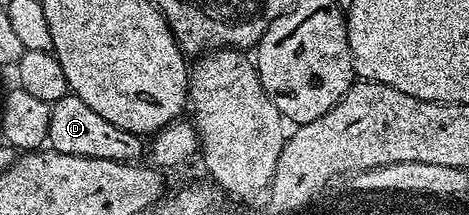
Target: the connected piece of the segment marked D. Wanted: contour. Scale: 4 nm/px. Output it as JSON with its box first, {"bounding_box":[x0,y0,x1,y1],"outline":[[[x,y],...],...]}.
{"bounding_box":[47,92,146,162],"outline":[[[71,92],[62,100],[52,103],[47,145],[70,156],[86,156],[115,162],[136,162],[146,154],[146,142],[141,135],[126,132],[110,124],[110,120],[102,120],[102,116],[98,116],[98,112],[90,108],[90,104],[86,104],[77,94]]]}

